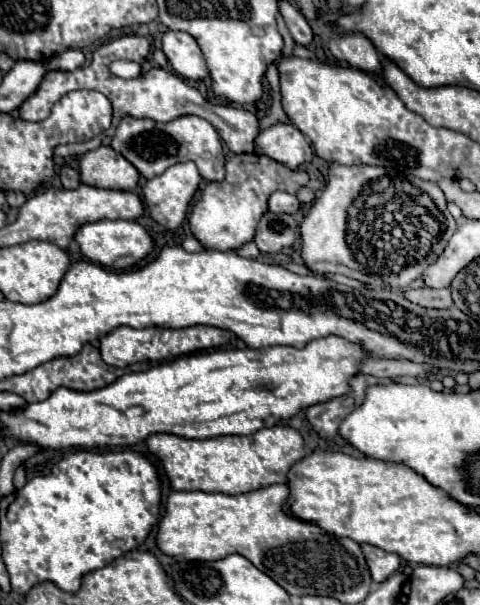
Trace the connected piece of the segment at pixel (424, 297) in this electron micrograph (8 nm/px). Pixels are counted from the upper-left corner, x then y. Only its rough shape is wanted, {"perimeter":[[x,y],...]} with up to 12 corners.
{"perimeter":[[409,288],[403,296],[425,308],[451,308],[449,288]]}

